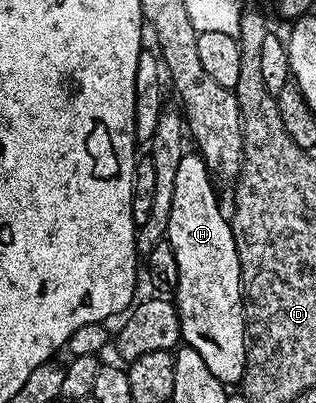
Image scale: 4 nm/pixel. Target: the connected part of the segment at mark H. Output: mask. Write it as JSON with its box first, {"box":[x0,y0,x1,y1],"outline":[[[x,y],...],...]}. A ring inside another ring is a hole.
{"box":[165,151,246,386],"outline":[[[187,151],[176,166],[176,182],[172,186],[172,210],[168,214],[165,239],[176,254],[176,266],[180,270],[176,289],[176,307],[180,318],[180,330],[185,347],[196,350],[216,374],[221,384],[238,386],[242,383],[246,365],[246,317],[242,298],[242,271],[236,254],[236,242],[230,229],[227,213],[222,213],[218,196],[214,193],[215,181],[206,168],[206,163],[197,151]]]}

